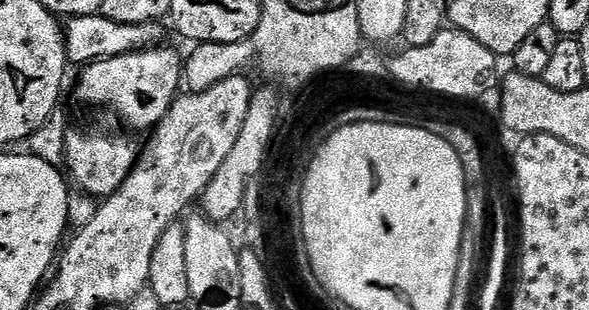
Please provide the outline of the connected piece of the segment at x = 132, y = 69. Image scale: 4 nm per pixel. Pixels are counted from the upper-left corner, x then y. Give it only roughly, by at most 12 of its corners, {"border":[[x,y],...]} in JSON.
{"border":[[159,47],[93,61],[78,97],[153,130],[184,85]]}

